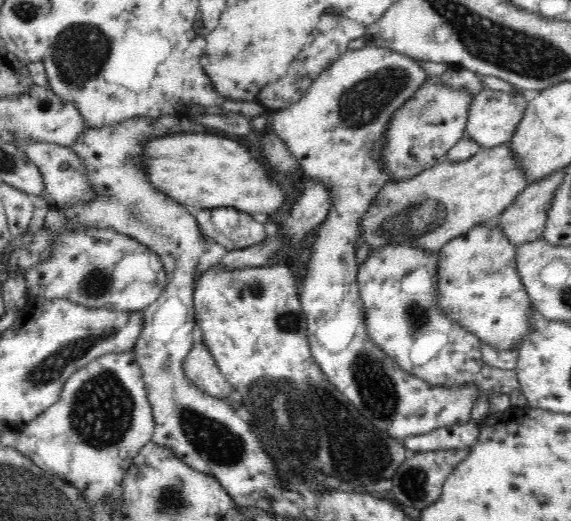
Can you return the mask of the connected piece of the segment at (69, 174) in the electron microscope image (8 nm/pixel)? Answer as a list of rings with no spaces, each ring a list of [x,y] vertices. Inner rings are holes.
[[[31,142],[24,152],[27,153],[29,160],[39,167],[46,196],[54,202],[56,208],[79,204],[79,202],[91,202],[95,198],[95,189],[89,185],[87,167],[83,165],[83,159],[71,147],[49,142]]]

